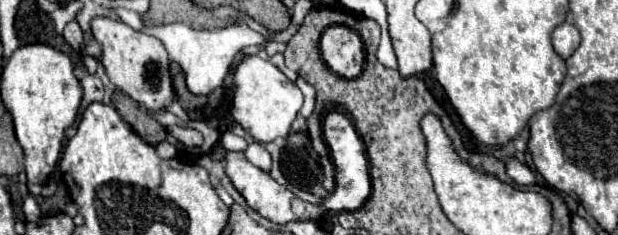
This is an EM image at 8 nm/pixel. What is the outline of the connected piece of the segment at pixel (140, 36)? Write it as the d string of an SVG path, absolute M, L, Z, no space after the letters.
M95 16L91 20L91 32L103 48L101 64L105 66L109 80L127 96L131 96L139 106L157 110L165 108L165 104L175 98L169 76L169 58L163 42L159 42L155 36L131 30L131 26L123 24L121 20L113 20L107 16Z

